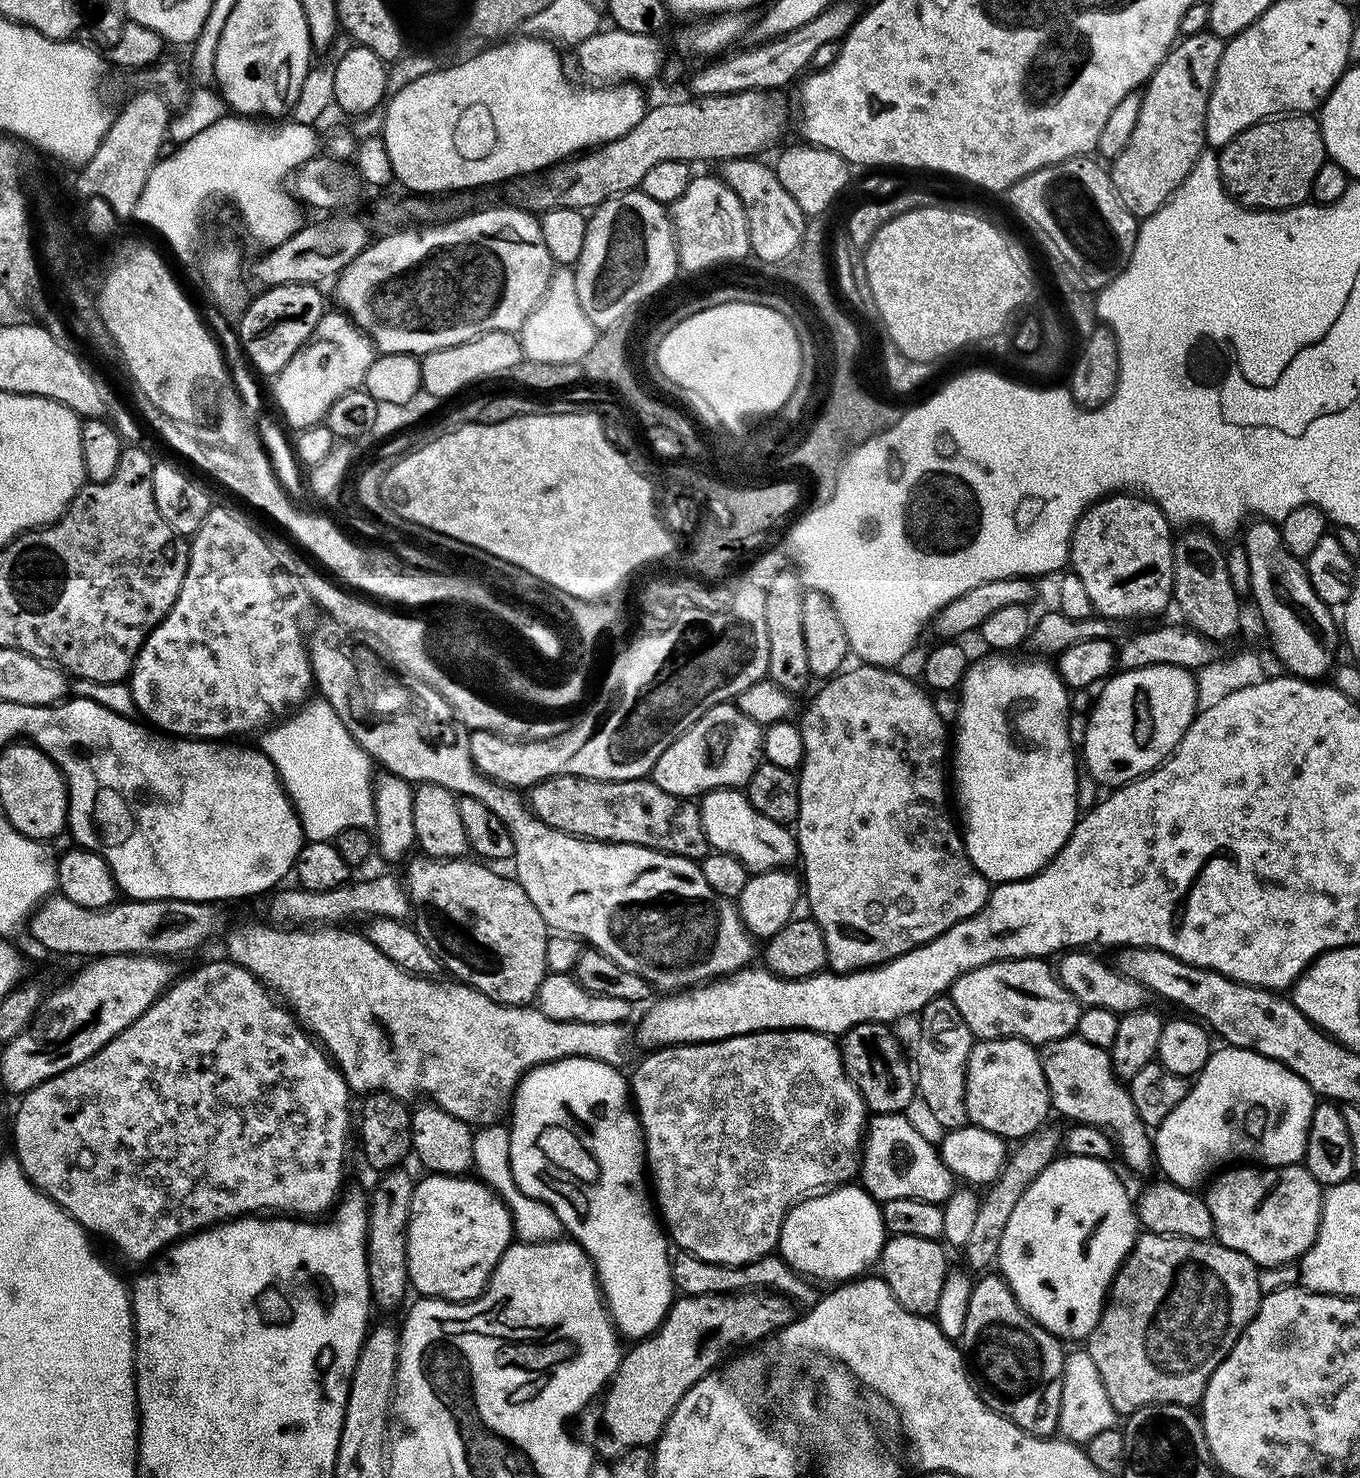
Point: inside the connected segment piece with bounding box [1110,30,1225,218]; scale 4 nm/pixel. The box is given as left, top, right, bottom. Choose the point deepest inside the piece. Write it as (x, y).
(1169, 138)

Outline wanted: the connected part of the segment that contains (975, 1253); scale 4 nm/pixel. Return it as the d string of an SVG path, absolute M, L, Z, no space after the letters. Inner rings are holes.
M1045 1126L1034 1130L1015 1145L1014 1151L1005 1163L1004 1171L1000 1173L999 1180L993 1180L983 1189L984 1196L982 1192L979 1197L978 1218L974 1218L974 1227L972 1227L970 1238L962 1249L964 1260L969 1264L967 1267L973 1273L983 1273L985 1270L991 1269L988 1268L991 1264L993 1267L997 1263L1000 1255L1000 1239L1006 1230L1006 1222L1010 1222L1010 1214L1014 1211L1014 1206L1018 1206L1018 1198L1022 1198L1022 1194L1026 1194L1026 1190L1032 1185L1034 1178L1038 1178L1038 1174L1042 1174L1042 1170L1046 1170L1046 1166L1050 1166L1053 1160L1057 1159L1061 1148L1061 1129Z

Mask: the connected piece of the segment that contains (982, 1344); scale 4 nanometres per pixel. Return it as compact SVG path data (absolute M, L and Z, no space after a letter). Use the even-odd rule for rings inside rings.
M992 1274L981 1275L973 1283L970 1310L966 1310L962 1355L970 1379L986 1406L1013 1420L1023 1432L1055 1437L1060 1426L1065 1345L1021 1310L1003 1276L988 1275Z

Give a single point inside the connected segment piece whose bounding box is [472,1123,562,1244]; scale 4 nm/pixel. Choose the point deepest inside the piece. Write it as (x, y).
(532, 1221)

